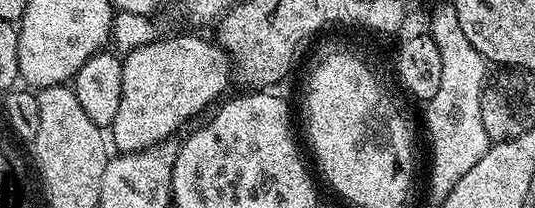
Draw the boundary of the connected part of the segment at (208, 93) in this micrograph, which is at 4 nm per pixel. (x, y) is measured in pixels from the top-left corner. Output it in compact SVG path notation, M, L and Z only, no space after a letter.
M174 35L171 39L153 39L148 45L140 45L125 52L120 81L120 109L116 113L116 121L112 121L108 129L109 138L113 146L114 143L118 146L119 152L125 153L148 149L160 141L177 136L177 131L189 119L196 118L209 103L217 104L227 94L225 91L229 83L232 83L230 57L217 42L210 40L209 43L198 35Z

